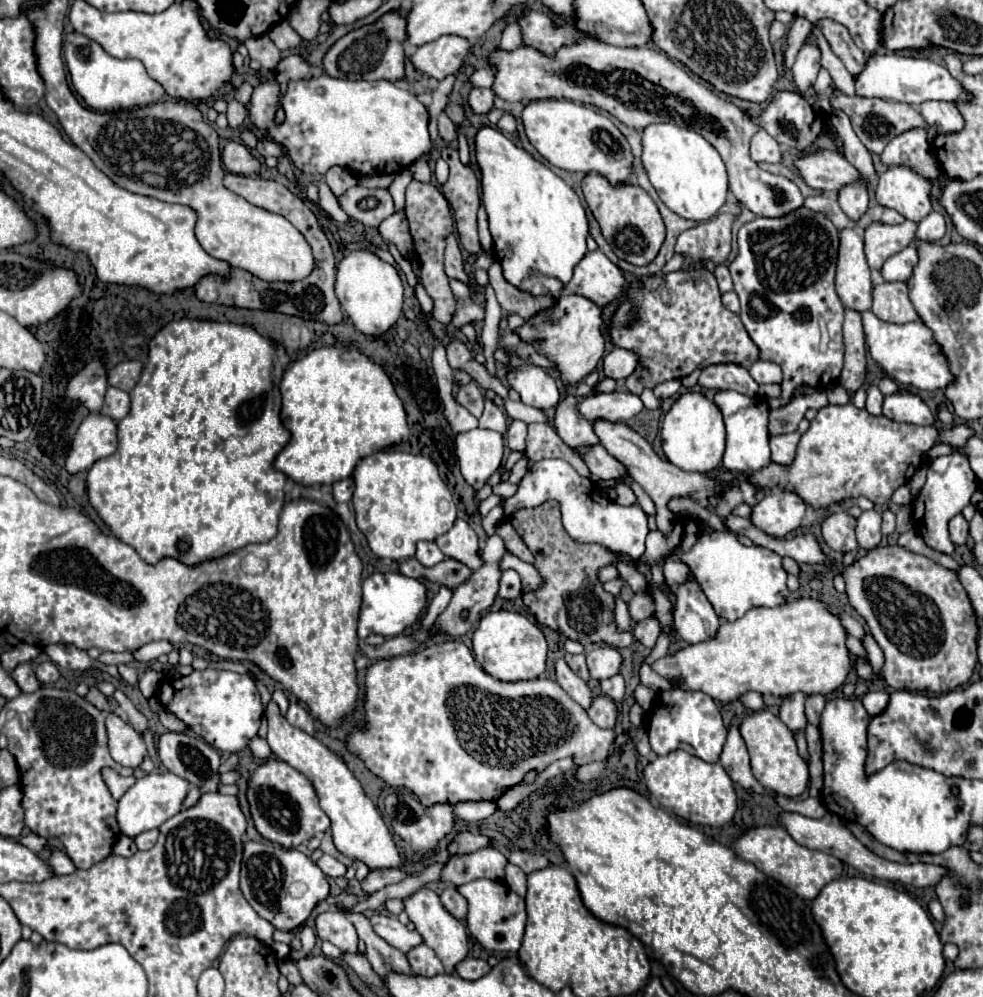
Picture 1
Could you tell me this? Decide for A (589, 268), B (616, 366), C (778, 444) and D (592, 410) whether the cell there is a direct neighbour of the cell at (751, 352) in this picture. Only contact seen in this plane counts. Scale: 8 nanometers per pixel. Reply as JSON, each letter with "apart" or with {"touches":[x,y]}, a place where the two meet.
{"A":{"touches":[623,294]},"B":{"touches":[636,355]},"C":"apart","D":{"touches":[631,393]}}

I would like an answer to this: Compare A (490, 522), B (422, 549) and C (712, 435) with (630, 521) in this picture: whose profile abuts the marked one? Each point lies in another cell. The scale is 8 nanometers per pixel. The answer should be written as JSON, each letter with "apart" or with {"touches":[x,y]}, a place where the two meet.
{"A":{"touches":[503,510]},"B":"apart","C":"apart"}

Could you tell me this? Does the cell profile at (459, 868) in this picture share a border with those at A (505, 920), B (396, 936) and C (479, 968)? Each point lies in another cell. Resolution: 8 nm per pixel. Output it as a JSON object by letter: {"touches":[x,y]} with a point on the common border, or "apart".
{"A":{"touches":[480,878]},"B":"apart","C":"apart"}

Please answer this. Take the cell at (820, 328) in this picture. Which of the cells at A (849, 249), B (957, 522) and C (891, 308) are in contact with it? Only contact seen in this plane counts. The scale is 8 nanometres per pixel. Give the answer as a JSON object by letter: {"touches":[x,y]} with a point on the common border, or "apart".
{"A":{"touches":[835,271]},"B":"apart","C":"apart"}

